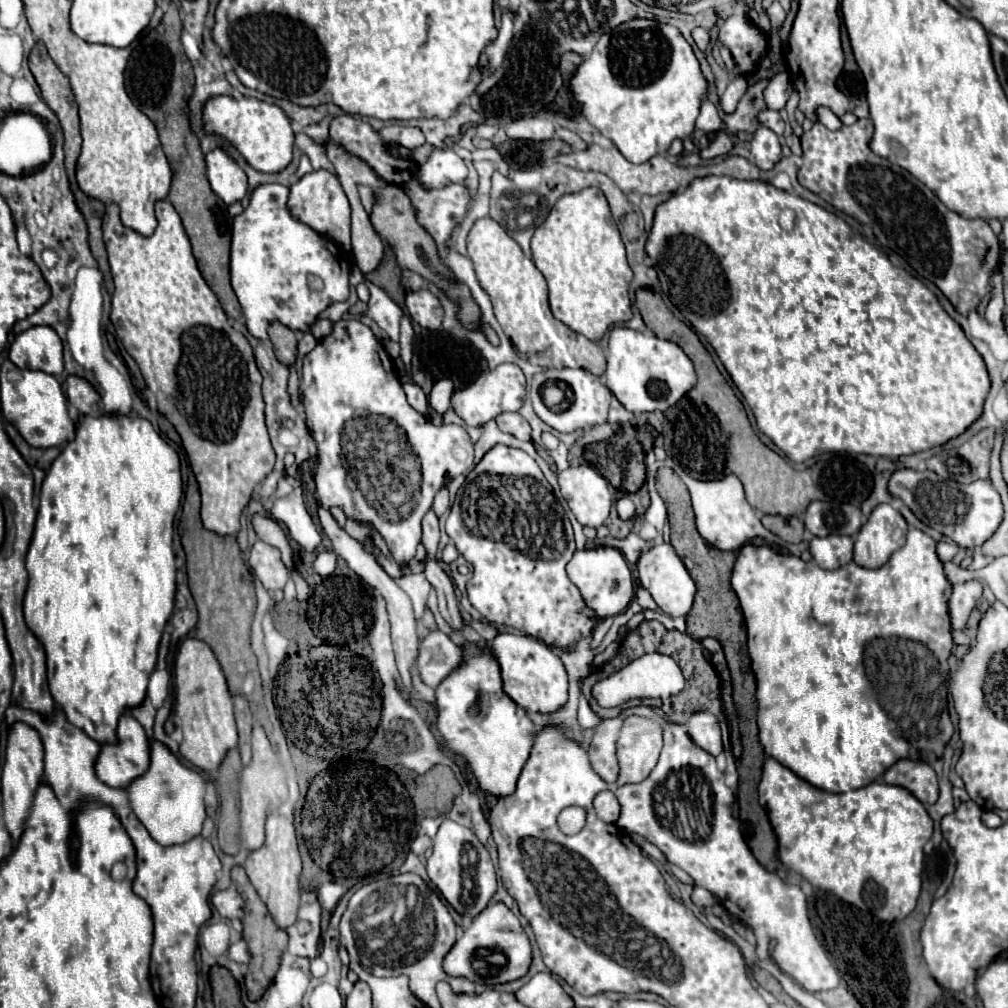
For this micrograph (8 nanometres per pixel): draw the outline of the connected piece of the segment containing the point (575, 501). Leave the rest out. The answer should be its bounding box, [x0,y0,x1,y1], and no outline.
[558,466,612,528]

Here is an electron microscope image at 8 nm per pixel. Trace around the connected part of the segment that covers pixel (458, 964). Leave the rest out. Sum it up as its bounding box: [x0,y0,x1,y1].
[444,904,532,984]

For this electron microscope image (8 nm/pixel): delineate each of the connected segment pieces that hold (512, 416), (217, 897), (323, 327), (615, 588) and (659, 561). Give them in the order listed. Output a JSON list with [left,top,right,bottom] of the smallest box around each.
[[496,412,530,440],[212,886,244,918],[312,318,332,340],[566,546,636,620],[636,542,696,618]]

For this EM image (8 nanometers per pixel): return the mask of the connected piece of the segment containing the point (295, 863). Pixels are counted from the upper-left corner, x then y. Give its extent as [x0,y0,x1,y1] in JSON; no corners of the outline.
[244,814,302,928]

